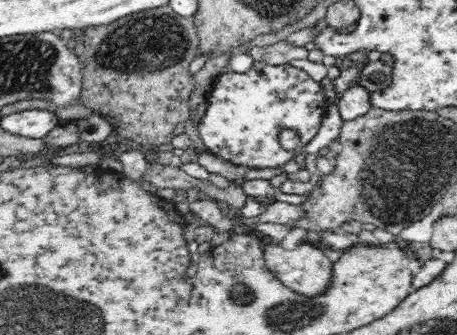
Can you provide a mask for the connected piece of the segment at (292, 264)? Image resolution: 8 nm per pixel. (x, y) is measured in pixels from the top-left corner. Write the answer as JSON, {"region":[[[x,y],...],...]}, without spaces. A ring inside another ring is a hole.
{"region":[[[263,240],[262,251],[265,266],[271,271],[286,288],[303,296],[317,296],[325,292],[325,288],[331,285],[331,274],[334,264],[324,254],[324,245],[315,246],[307,242],[301,242],[293,250],[287,250],[278,243]]]}

